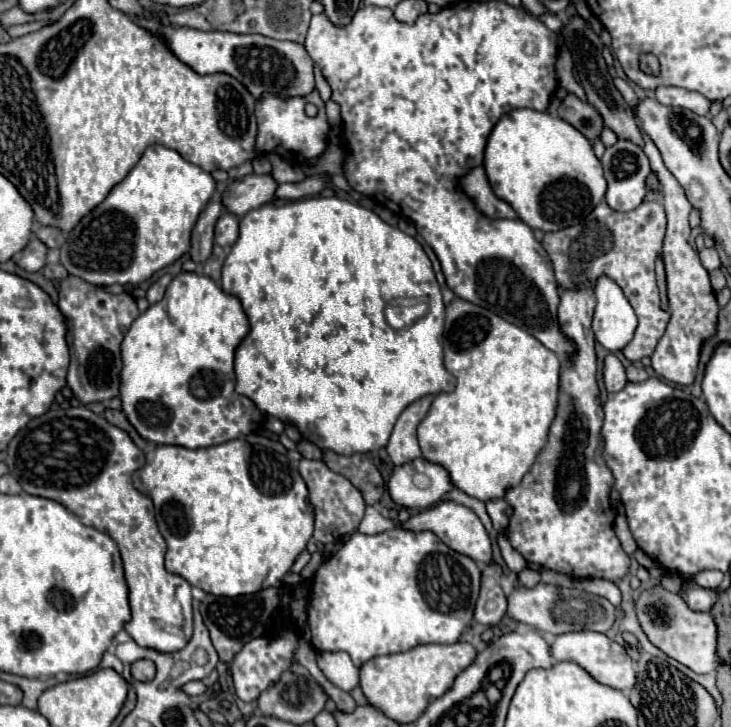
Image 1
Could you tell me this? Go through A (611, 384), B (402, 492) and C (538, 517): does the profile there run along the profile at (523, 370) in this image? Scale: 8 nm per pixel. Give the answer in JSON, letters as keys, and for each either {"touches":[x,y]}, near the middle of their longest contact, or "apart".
{"A":"apart","B":{"touches":[442,467]},"C":{"touches":[547,433]}}

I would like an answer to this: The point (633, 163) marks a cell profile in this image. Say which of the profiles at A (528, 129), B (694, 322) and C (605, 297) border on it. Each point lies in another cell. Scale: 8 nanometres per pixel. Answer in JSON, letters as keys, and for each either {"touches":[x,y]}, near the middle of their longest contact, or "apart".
{"A":{"touches":[604,177]},"B":{"touches":[648,159]},"C":"apart"}

